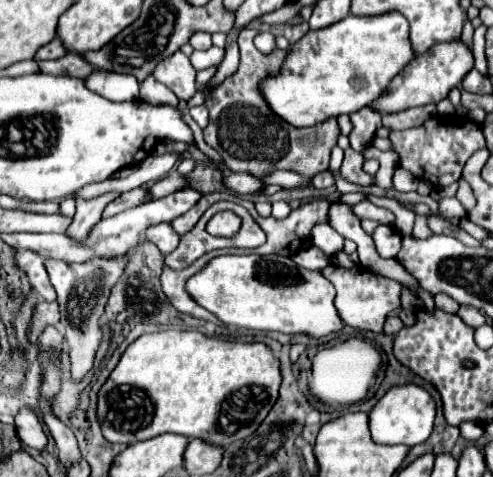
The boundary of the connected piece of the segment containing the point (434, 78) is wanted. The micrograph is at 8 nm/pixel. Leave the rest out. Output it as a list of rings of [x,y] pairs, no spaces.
[[[460,39],[438,43],[432,49],[428,49],[424,55],[418,55],[416,61],[408,63],[404,73],[400,73],[400,77],[396,77],[396,81],[392,81],[392,85],[388,87],[388,93],[384,93],[384,97],[380,97],[380,101],[376,101],[372,105],[376,105],[382,113],[394,113],[394,111],[410,109],[410,107],[438,103],[448,97],[450,89],[454,89],[456,85],[462,83],[464,75],[472,67],[474,67],[472,49],[468,45],[464,45]]]

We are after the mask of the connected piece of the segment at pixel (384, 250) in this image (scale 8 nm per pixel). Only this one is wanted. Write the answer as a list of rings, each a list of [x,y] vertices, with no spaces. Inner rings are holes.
[[[378,225],[374,231],[372,238],[376,243],[376,251],[380,257],[388,259],[388,257],[396,257],[396,253],[400,251],[400,233],[394,231],[394,227],[390,225]]]

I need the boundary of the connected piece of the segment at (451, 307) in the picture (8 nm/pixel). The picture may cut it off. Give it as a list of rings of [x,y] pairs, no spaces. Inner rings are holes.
[[[445,293],[436,294],[434,296],[434,303],[439,309],[451,314],[456,314],[459,309],[459,304]]]

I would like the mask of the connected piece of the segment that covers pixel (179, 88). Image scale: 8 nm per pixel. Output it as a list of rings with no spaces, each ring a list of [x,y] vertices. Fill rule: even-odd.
[[[182,51],[160,61],[152,75],[156,81],[174,91],[178,99],[190,99],[196,93],[196,69],[188,65],[188,57]]]

